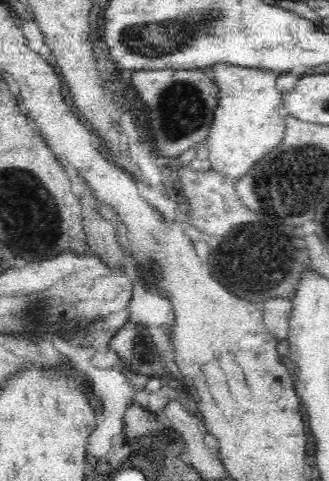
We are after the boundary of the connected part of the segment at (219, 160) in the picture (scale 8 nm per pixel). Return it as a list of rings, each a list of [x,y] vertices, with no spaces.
[[[217,64],[213,74],[219,102],[206,141],[208,156],[215,172],[237,182],[249,175],[255,163],[283,141],[286,129],[283,96],[276,88],[278,75],[268,71]]]

